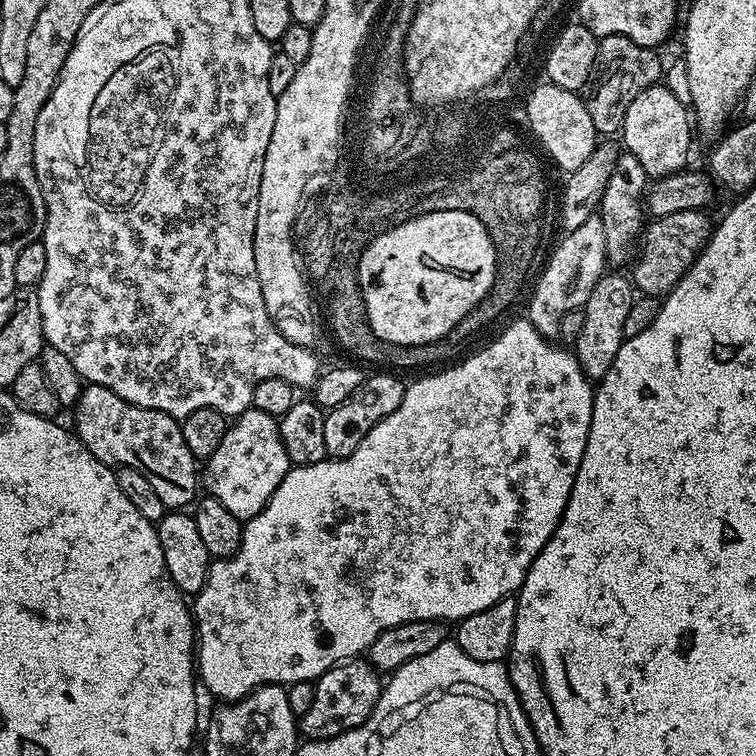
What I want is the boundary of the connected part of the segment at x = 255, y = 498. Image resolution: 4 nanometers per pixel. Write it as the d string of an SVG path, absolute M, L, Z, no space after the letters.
M251 407L229 423L218 450L214 450L203 465L202 484L208 487L207 495L222 502L236 520L247 522L264 509L274 490L278 490L282 478L286 478L289 467L286 446L282 446L279 419Z

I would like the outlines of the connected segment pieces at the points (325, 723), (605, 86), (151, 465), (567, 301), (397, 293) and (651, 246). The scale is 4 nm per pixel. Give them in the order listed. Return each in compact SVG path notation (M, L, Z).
M357 658L335 664L314 682L314 703L310 710L298 718L298 732L305 741L325 740L342 734L348 728L357 728L370 718L382 691L382 676L367 659Z
M625 36L599 37L596 46L596 66L594 79L591 81L592 93L583 97L586 110L590 110L590 122L594 122L594 130L604 138L615 137L624 126L626 110L642 90L661 83L662 64L661 53L654 48L638 46Z
M88 384L81 390L74 411L76 411L74 431L81 442L88 447L90 454L101 460L103 464L138 470L138 474L142 474L149 480L150 486L154 486L154 491L158 493L158 498L162 498L165 509L184 510L197 499L198 461L190 454L190 446L186 446L186 438L182 438L180 420L177 417L153 408L140 408L137 404L118 398L114 390L97 384Z
M599 215L588 217L582 226L562 236L560 245L553 250L552 257L532 292L532 301L526 312L526 318L534 330L546 338L558 337L562 316L583 309L586 298L590 298L590 290L594 290L594 282L598 282L598 278L606 272L606 230Z
M442 210L441 212L423 212L421 216L414 217L412 220L402 221L395 227L386 227L380 230L374 239L365 246L364 252L360 256L360 262L357 266L356 279L359 280L360 296L364 300L365 314L370 330L377 339L385 345L398 344L407 346L409 344L435 344L438 338L446 330L451 329L453 325L462 322L470 310L474 310L479 303L482 303L491 291L492 285L496 280L497 258L495 246L492 244L490 234L486 226L474 214L463 212L462 210Z
M695 208L682 210L674 214L657 216L647 225L642 240L644 249L640 252L640 261L630 271L630 279L637 293L663 298L690 270L690 266L712 236L713 221L708 221L707 211Z

